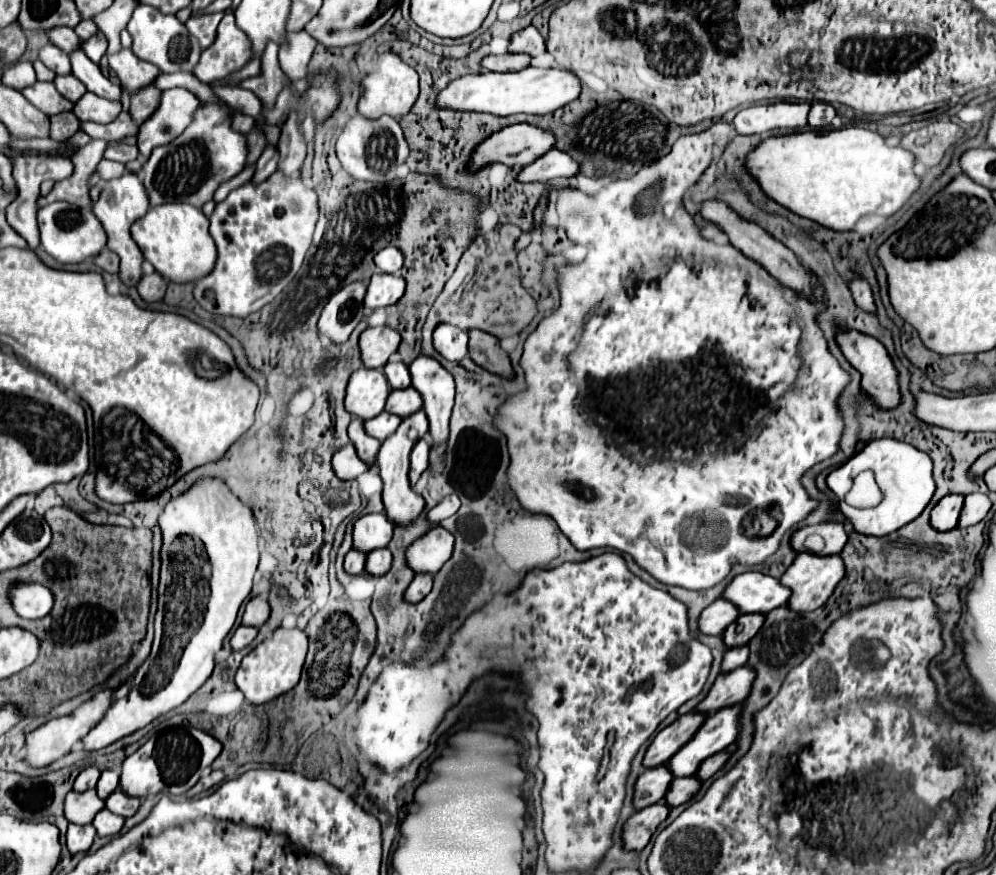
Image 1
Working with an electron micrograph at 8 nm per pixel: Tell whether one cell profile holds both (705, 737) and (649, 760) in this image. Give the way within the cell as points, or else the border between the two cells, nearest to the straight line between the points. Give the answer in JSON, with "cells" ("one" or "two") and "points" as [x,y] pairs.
{"cells":"two","points":[[665,764],[685,743],[693,739],[693,735],[701,728],[707,715]]}

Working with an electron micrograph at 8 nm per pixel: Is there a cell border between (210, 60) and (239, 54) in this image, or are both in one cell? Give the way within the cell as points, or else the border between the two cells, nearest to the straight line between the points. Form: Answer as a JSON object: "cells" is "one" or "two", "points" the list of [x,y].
{"cells":"one","points":[[223,54],[237,49]]}

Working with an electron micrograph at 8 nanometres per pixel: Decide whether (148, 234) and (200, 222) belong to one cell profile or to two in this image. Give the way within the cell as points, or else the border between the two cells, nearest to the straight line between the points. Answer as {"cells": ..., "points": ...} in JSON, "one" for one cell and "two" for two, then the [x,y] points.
{"cells":"one","points":[[170,246],[184,231]]}

